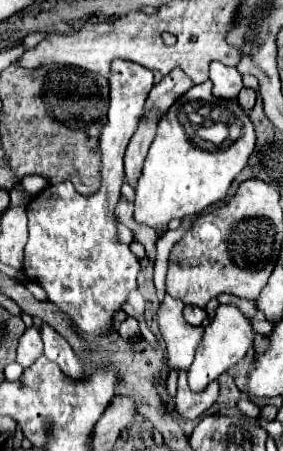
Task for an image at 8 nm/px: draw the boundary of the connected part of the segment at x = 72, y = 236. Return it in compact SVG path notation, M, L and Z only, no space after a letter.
M115 59L111 63L109 85L109 121L99 145L103 153L101 189L91 197L83 197L69 181L63 181L49 185L27 203L29 241L25 245L23 271L27 279L47 291L51 303L75 321L77 333L85 341L97 341L113 329L111 315L121 309L127 295L137 287L139 273L139 261L129 251L129 245L117 241L115 205L121 195L121 183L125 181L125 149L143 115L143 105L153 87L153 71L131 61Z

